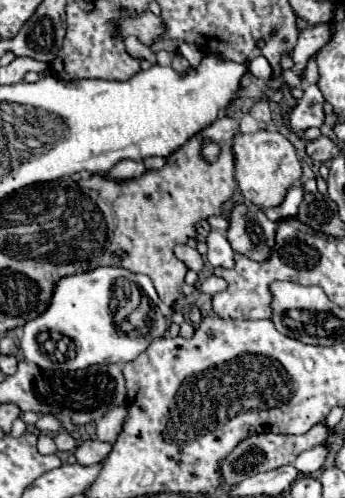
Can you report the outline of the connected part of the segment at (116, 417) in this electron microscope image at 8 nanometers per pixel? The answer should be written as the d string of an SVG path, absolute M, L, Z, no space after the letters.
M119 405L119 407L111 409L111 413L107 413L107 417L103 417L97 423L97 439L113 445L117 441L119 433L121 433L125 417L127 417L127 407L125 405Z

